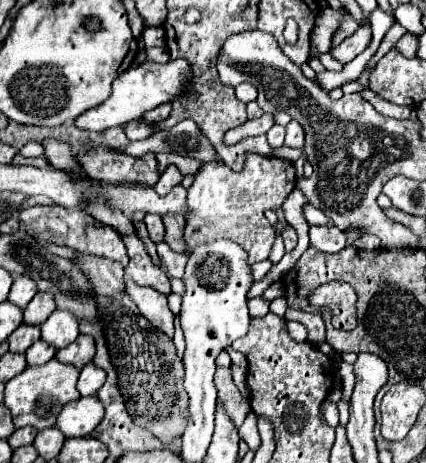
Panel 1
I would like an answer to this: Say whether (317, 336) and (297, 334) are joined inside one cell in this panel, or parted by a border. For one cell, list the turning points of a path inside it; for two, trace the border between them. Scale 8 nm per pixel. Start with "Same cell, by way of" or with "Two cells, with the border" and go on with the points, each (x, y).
Two cells, with the border (285, 320), (293, 320), (294, 322), (302, 323), (302, 325), (306, 327), (306, 331), (308, 331), (308, 341)

